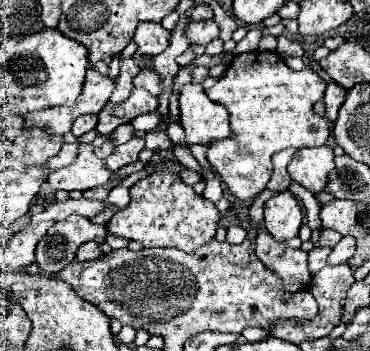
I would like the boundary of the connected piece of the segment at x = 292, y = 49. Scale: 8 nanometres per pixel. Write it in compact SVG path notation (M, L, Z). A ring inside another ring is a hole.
M283 35L277 37L277 51L280 55L287 57L302 57L303 48L295 41L292 41Z

